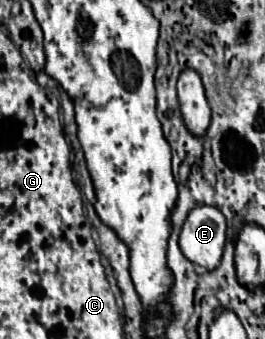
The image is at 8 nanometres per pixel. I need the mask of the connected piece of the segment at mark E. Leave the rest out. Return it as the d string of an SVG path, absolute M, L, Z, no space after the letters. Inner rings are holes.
M207 204L195 206L181 228L179 246L193 264L213 270L225 246L225 216L221 210Z

